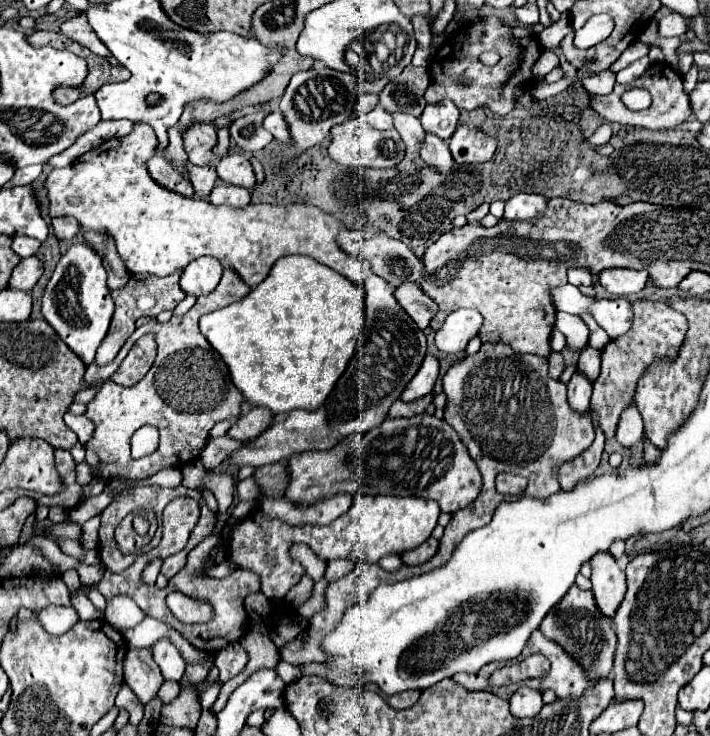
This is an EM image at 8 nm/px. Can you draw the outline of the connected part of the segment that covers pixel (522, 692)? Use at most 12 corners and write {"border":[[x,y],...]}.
{"border":[[518,687],[510,699],[514,717],[534,717],[544,707],[542,693]]}

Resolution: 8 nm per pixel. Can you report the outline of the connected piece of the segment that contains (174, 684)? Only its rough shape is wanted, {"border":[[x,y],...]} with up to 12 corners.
{"border":[[166,681],[158,691],[164,703],[180,693],[178,681]]}

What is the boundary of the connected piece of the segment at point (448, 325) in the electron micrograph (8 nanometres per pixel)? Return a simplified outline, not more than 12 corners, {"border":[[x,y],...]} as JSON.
{"border":[[474,309],[450,313],[436,333],[444,353],[466,349],[484,319]]}

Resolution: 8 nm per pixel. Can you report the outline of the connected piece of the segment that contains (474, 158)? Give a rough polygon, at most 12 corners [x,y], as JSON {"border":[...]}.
{"border":[[460,125],[450,137],[458,165],[492,159],[496,139]]}

